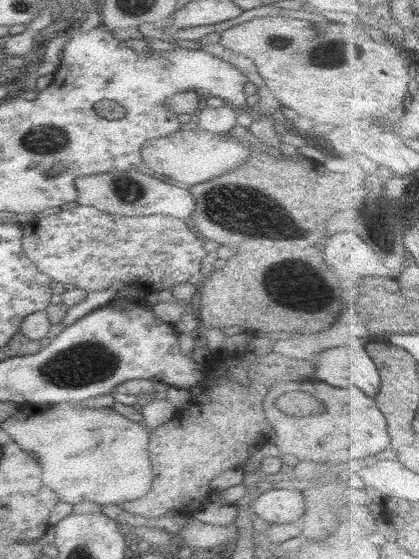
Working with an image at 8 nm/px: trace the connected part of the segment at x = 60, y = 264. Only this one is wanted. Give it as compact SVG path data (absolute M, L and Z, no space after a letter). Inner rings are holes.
M82 205L68 211L59 210L45 217L32 219L31 222L26 221L21 235L21 248L40 273L64 284L67 288L84 289L87 292L102 291L102 289L120 291L124 287L142 287L146 292L170 290L173 285L195 279L199 273L200 261L207 254L202 248L204 240L200 241L186 227L182 219L164 217L164 215L120 217L120 215L106 215L94 207L82 207Z

